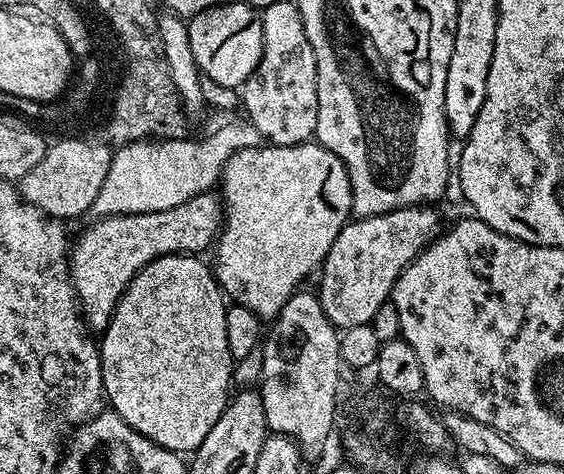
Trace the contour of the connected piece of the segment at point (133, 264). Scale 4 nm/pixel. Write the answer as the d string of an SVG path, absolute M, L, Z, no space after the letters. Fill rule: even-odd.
M211 193L190 199L184 205L175 207L173 211L153 211L147 215L108 215L95 218L91 227L82 231L82 236L73 241L68 251L68 267L76 284L76 298L80 308L81 318L85 324L97 333L105 332L106 326L114 315L120 297L126 292L126 287L152 261L165 255L179 253L199 253L214 238L219 238L220 228L224 223L224 207Z

